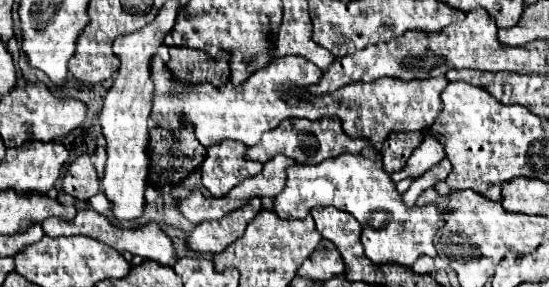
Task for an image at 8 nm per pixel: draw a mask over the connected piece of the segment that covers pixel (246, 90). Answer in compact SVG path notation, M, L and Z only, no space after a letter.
M154 53L150 61L150 73L154 81L154 97L152 97L152 117L158 127L168 131L178 131L178 127L194 127L196 139L204 147L218 145L226 139L242 141L246 147L252 147L260 141L260 137L278 127L282 119L320 119L324 115L336 115L342 121L342 129L350 137L370 139L372 145L380 145L388 139L390 133L396 131L426 131L432 127L434 119L438 119L442 111L440 93L448 85L446 77L436 79L378 79L372 83L350 83L334 93L326 93L320 97L296 97L296 81L298 85L314 83L314 63L302 57L280 57L274 59L266 69L254 73L244 85L234 87L226 83L222 87L214 85L186 85L178 83L170 69L166 67L160 53Z

